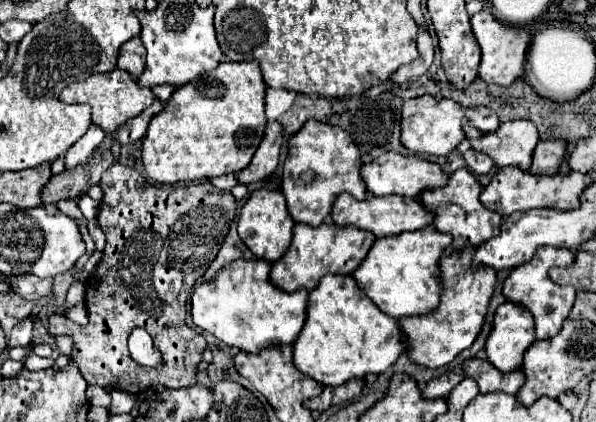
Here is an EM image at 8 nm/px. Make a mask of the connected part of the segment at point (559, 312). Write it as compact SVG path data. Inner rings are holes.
M538 248L536 256L530 262L514 268L502 286L502 294L506 296L508 302L524 306L534 316L536 340L546 340L546 338L556 336L560 332L564 320L568 318L572 306L574 306L576 290L562 288L548 278L548 270L552 266L570 266L572 260L574 260L574 252L566 252L560 248Z

